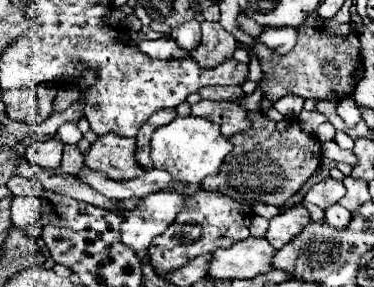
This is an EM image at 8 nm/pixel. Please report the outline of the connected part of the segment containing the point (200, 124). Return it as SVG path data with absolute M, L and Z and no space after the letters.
M194 116L176 118L170 124L156 128L150 140L150 156L154 168L166 170L168 174L172 174L174 180L192 186L200 186L206 176L218 174L218 168L228 152L230 152L230 142L220 134L218 124L210 124L210 120Z

